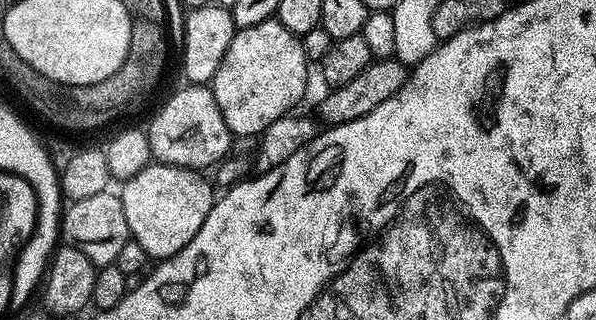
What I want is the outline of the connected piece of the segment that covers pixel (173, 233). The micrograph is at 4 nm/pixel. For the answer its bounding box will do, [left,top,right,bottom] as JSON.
[119,162,214,261]

